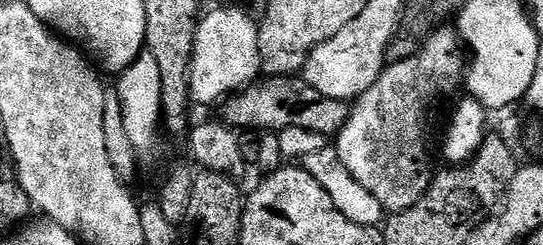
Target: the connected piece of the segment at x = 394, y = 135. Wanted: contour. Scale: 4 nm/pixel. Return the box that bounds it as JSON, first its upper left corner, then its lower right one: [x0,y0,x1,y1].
[337,27,465,214]

